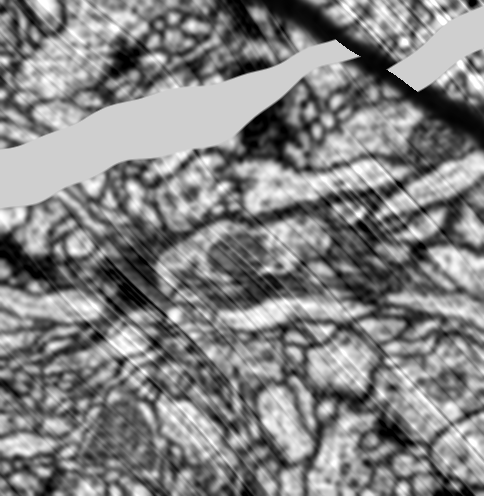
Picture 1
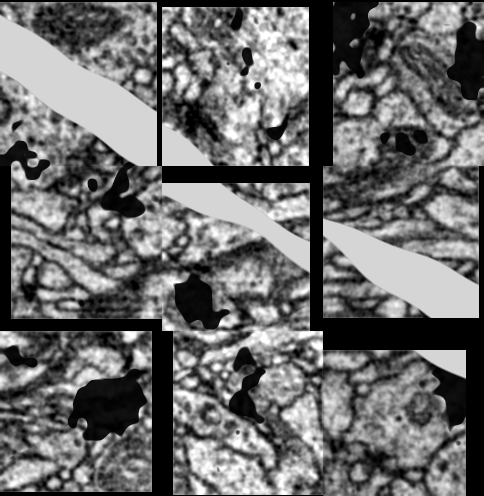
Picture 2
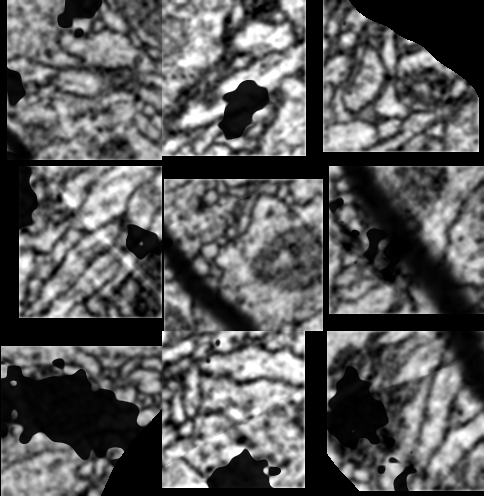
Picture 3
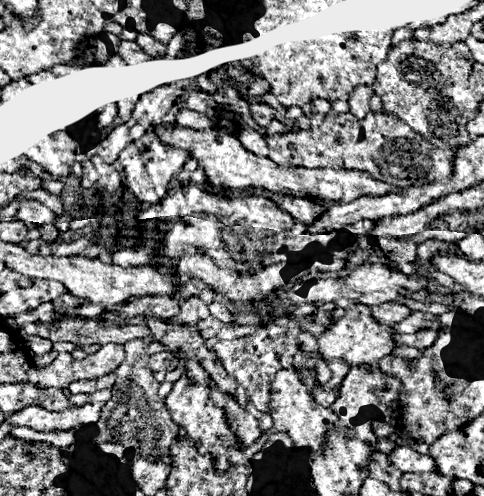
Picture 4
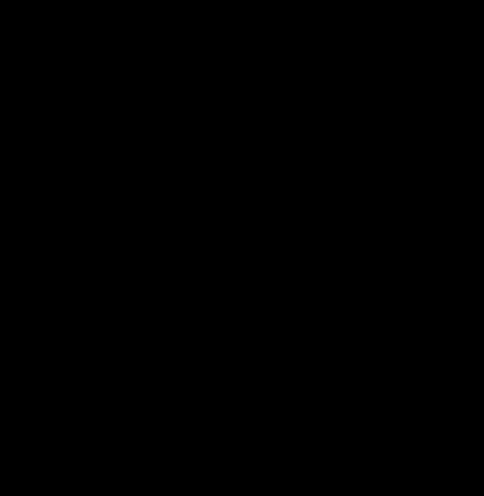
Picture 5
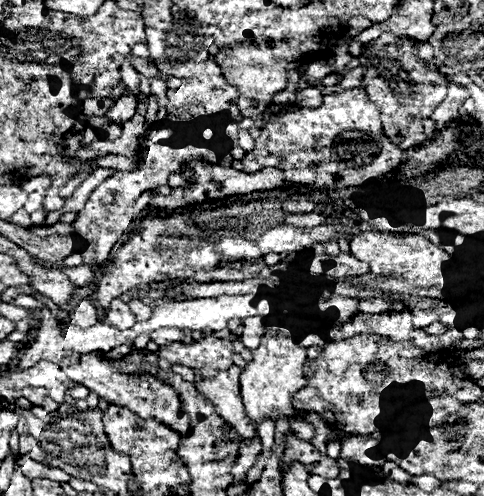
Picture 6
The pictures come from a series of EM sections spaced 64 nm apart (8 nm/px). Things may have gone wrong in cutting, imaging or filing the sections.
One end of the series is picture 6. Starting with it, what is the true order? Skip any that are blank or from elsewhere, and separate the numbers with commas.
6, 2, 1, 4, 3

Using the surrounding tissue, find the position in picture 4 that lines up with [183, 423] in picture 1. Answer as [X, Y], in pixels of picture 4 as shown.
[194, 416]

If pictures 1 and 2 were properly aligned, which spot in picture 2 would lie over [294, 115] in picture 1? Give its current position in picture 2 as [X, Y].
[244, 137]

